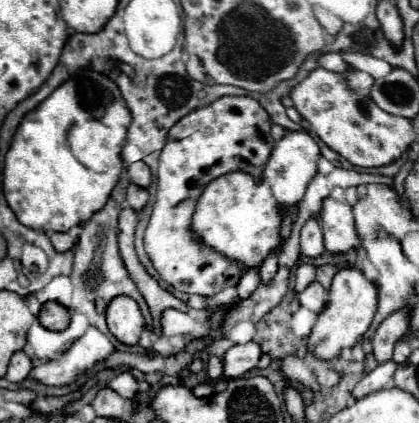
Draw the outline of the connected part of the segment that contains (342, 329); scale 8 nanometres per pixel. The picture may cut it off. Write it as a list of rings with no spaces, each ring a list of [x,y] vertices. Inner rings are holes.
[[[343,268],[333,276],[331,288],[335,290],[335,298],[327,300],[327,306],[319,314],[311,336],[307,338],[309,350],[315,352],[319,360],[333,360],[339,356],[341,348],[351,348],[357,344],[357,338],[363,336],[375,316],[377,310],[377,288],[359,268]]]

